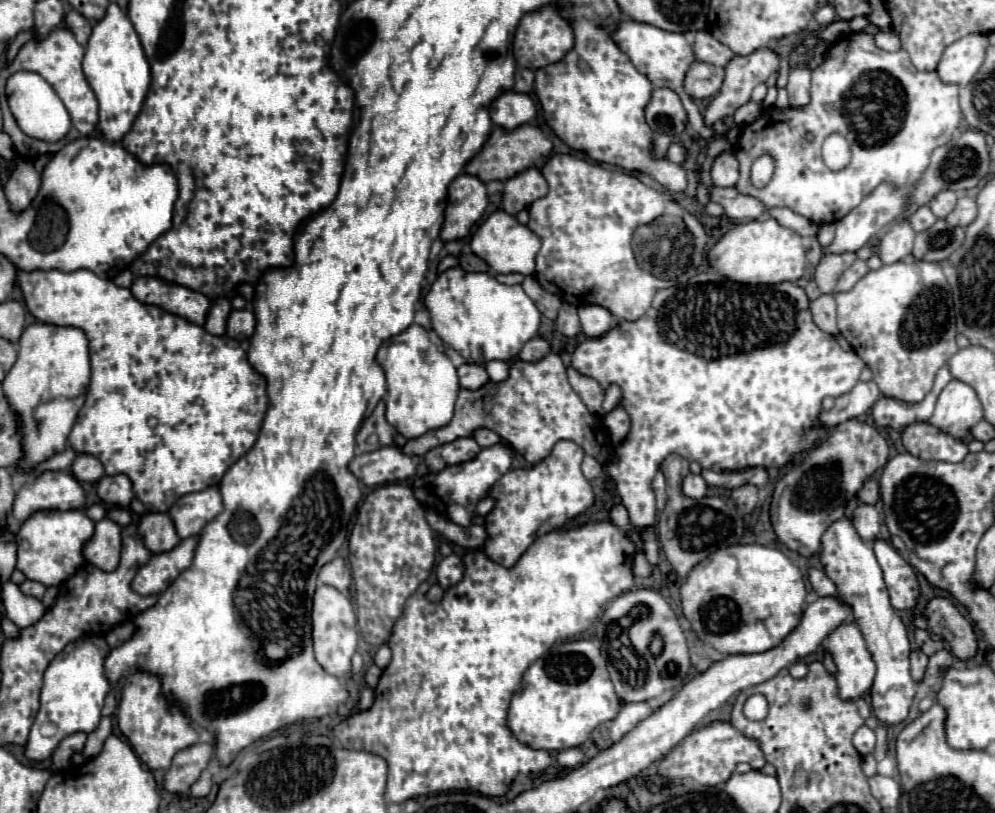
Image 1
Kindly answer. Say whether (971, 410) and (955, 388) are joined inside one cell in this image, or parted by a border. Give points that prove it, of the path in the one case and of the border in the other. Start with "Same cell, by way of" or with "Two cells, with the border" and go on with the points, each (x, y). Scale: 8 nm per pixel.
Same cell, by way of (970, 395)

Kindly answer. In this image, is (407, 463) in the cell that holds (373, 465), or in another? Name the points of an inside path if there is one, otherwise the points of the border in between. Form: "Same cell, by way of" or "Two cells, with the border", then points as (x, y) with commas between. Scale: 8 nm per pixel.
Same cell, by way of (390, 464)

